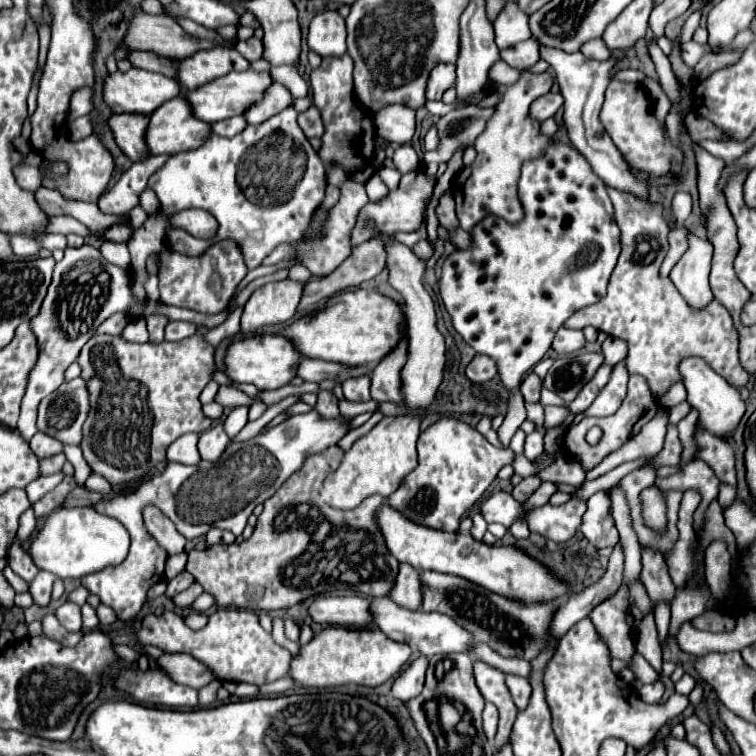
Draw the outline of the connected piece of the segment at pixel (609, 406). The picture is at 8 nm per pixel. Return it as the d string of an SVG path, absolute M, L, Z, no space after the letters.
M621 359L617 365L613 365L609 383L603 387L603 391L597 395L597 399L591 403L591 407L587 411L583 411L583 415L585 417L607 417L607 415L613 415L621 407L621 403L625 399L627 381L629 381L627 365L625 365L625 359Z

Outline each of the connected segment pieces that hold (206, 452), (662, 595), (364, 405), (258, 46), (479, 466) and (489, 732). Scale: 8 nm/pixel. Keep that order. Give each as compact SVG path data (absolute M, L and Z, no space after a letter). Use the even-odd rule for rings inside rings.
M215 423L209 431L203 431L201 437L199 437L201 459L215 463L221 457L221 453L225 451L227 443L229 443L229 437L225 435L221 423Z
M647 549L641 551L643 555L643 571L641 571L641 581L647 589L649 599L659 605L659 603L671 603L677 595L677 587L671 583L671 577L667 573L667 565L663 555L651 553Z
M372 399L368 402L349 402L347 400L339 400L339 411L341 415L353 418L361 413L375 412L378 405L379 403Z
M251 37L251 39L247 39L247 41L237 41L235 49L237 49L249 63L257 61L257 59L263 55L263 43L261 43L261 39L257 39L257 37Z
M441 417L429 425L417 441L417 451L417 469L403 479L387 503L413 523L441 531L457 531L463 513L479 501L499 469L503 465L513 465L515 459L511 449L493 447L477 429L455 417Z
M490 702L485 703L482 713L482 725L484 733L488 740L493 740L498 724L498 709Z

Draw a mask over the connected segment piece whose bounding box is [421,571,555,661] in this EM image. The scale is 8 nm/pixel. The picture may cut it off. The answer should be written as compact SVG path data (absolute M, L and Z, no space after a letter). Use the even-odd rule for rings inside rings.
M423 571L421 585L423 611L437 611L449 615L461 627L471 631L477 643L485 643L501 655L525 657L529 661L547 645L547 629L555 611L555 603L521 605L501 595L489 593L487 589L473 585L467 579L459 579L457 575L443 575L437 571Z

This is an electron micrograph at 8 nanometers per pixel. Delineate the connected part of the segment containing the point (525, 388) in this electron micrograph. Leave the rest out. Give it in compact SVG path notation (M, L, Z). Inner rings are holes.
M529 373L523 383L521 383L521 393L525 397L525 401L539 401L539 391L541 391L541 379L535 373Z

